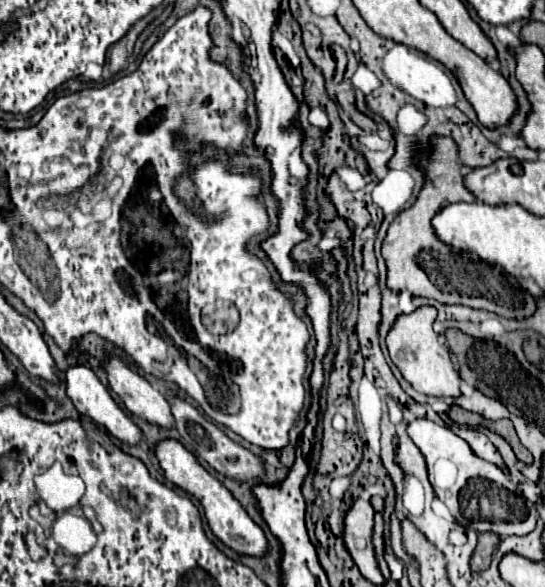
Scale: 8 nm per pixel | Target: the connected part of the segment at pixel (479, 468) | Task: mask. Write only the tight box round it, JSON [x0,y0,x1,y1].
[406,418,516,518]

